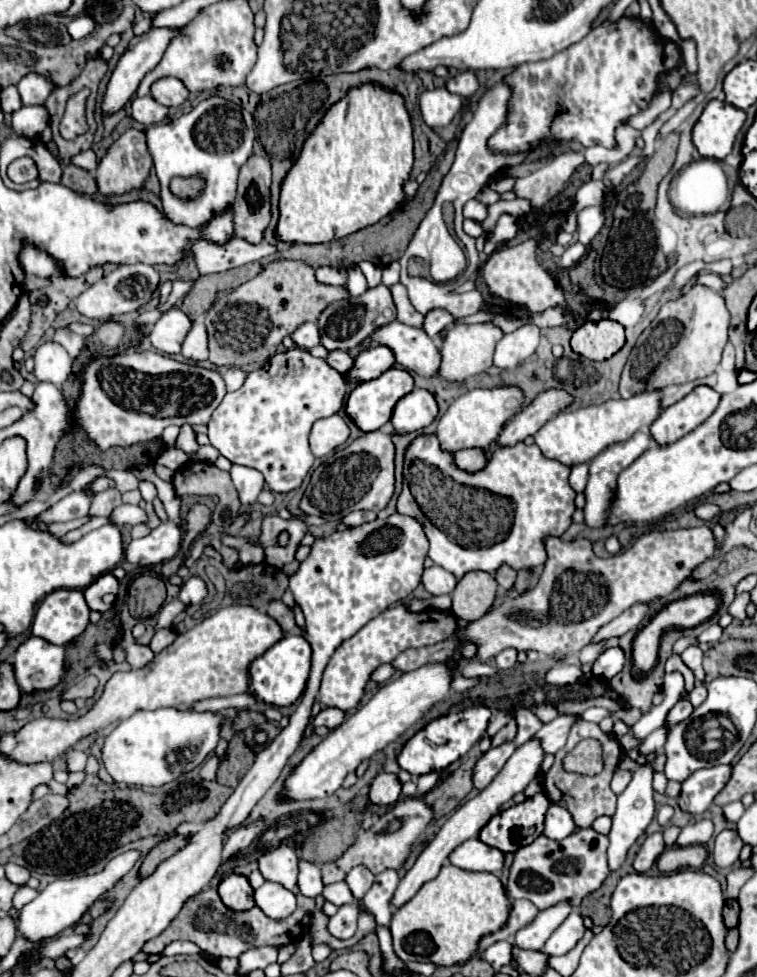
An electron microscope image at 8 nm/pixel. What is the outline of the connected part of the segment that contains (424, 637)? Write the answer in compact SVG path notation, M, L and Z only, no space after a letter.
M404 604L384 610L380 616L372 618L352 638L344 640L336 648L336 652L332 654L332 658L324 668L318 700L322 702L322 706L328 708L340 708L344 712L354 710L360 704L364 696L364 688L378 666L392 662L398 654L402 654L408 648L420 648L420 646L442 642L450 638L456 628L458 628L458 620L450 612L438 612L428 608L420 614L412 614L404 608Z

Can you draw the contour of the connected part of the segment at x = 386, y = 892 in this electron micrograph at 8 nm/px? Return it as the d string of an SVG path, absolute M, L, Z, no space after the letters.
M384 872L376 874L376 880L374 880L372 888L364 896L364 906L376 916L378 926L388 926L390 924L392 910L390 910L388 902L394 896L394 890L398 888L398 880L400 880L398 876L384 876Z

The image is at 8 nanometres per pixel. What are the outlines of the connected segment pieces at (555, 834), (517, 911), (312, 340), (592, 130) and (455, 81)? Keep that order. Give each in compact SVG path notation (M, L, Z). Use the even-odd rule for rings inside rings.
M550 804L548 812L546 812L544 834L552 840L562 840L562 838L570 836L574 830L576 830L576 826L574 826L574 820L572 820L570 812L564 806Z
M512 900L512 909L506 924L506 928L493 934L484 936L478 946L476 956L482 956L482 953L494 942L501 940L510 940L510 936L514 936L522 926L530 924L530 920L534 920L538 908L534 904L530 904L530 900Z
M306 322L302 326L298 326L292 334L290 334L292 342L296 344L296 348L300 350L310 350L312 346L320 344L320 336L318 336L318 326L314 322Z
M620 18L614 24L602 22L580 42L554 54L548 60L518 66L506 78L506 82L514 90L514 96L510 100L508 124L490 138L490 146L500 152L518 152L518 150L528 150L540 140L554 138L554 140L578 140L584 148L596 144L612 148L616 144L614 140L616 126L622 124L628 116L646 108L658 86L658 76L662 72L676 68L678 64L680 52L676 44L668 40L664 42L658 40L658 34L652 30L650 24L644 24L642 20Z
M466 70L466 72L460 72L458 76L450 78L446 82L446 88L462 98L470 98L478 88L480 88L480 82L476 78L476 74L472 70Z

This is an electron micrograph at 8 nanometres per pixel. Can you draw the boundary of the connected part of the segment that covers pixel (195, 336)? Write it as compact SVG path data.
M196 320L190 328L190 332L184 338L182 354L188 360L206 360L208 358L208 338L206 338L206 326L202 320Z

